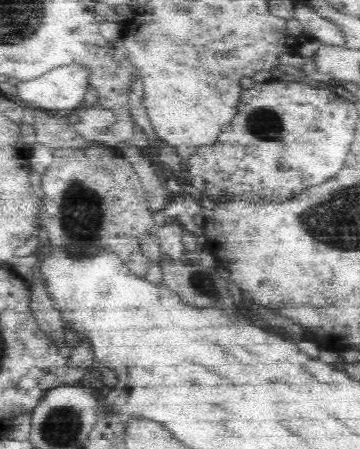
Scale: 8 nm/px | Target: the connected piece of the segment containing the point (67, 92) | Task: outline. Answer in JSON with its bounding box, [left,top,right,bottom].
[18,61,91,109]

